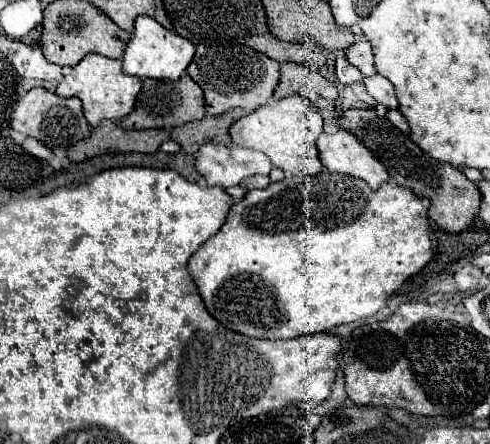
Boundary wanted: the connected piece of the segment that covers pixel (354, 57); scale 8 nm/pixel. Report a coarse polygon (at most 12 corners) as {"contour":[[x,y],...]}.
{"contour":[[365,39],[345,49],[345,57],[363,75],[377,73],[373,49]]}

